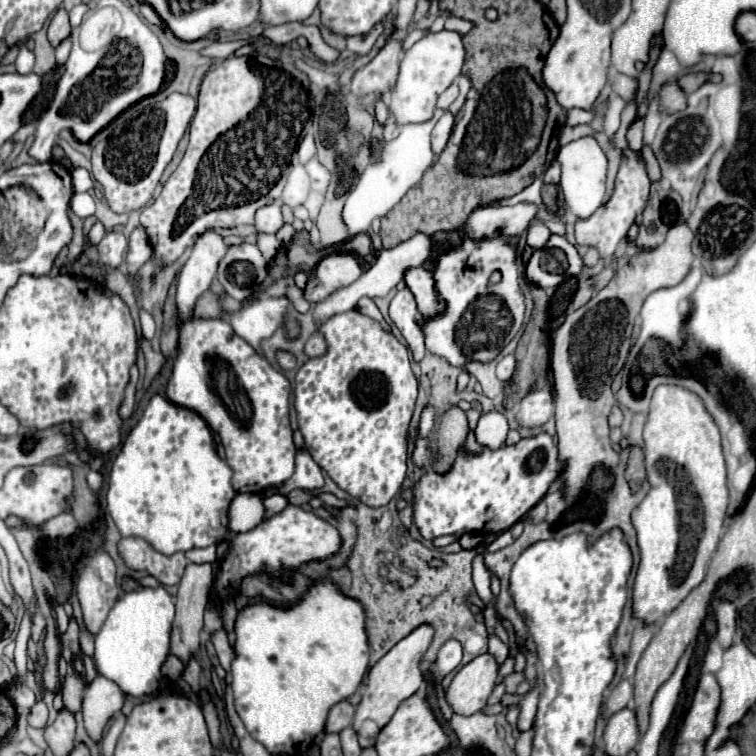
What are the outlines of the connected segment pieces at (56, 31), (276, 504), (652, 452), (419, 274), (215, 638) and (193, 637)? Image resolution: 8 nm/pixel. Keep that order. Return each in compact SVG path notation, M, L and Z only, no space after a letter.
M58 9L48 25L48 41L56 47L62 39L70 35L70 23L68 23L68 11Z
M276 493L276 495L268 497L268 499L264 499L264 507L266 507L266 517L272 517L274 513L282 511L282 509L286 507L286 503L288 503L288 499L286 499L284 495L280 495L280 493Z
M660 385L656 389L648 411L648 421L644 425L644 457L650 491L632 513L640 547L640 567L634 583L634 615L650 625L660 623L696 585L702 583L706 567L722 535L728 489L718 427L704 409L700 397L684 387Z
M410 269L404 277L408 289L414 293L418 311L426 321L442 315L446 311L446 301L440 299L436 285L434 285L434 275L428 269Z
M224 629L214 631L210 641L212 641L214 649L216 649L216 655L218 655L218 661L220 661L222 668L224 671L230 671L230 663L234 661L236 655L234 655L234 649L229 643L227 632Z
M188 563L186 571L184 571L184 577L178 585L176 619L174 619L174 625L172 625L172 655L176 655L184 665L188 665L188 661L198 655L200 631L202 631L204 611L206 611L206 605L208 605L208 599L210 599L210 587L212 587L212 567L210 567L210 563L204 563L204 565Z

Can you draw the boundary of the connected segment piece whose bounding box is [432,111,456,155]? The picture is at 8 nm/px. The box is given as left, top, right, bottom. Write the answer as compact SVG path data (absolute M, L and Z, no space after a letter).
M446 111L444 117L440 117L440 121L436 123L436 127L434 127L434 131L432 131L432 145L434 145L434 153L436 153L436 155L442 153L444 145L446 145L446 139L448 139L450 133L452 133L454 119L456 119L456 115L450 113L450 111Z

